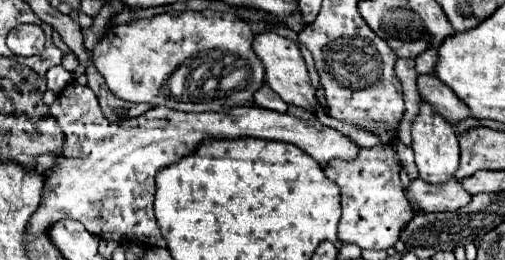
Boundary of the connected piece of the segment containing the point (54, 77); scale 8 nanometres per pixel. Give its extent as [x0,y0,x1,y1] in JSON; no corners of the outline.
[45,66,73,94]

